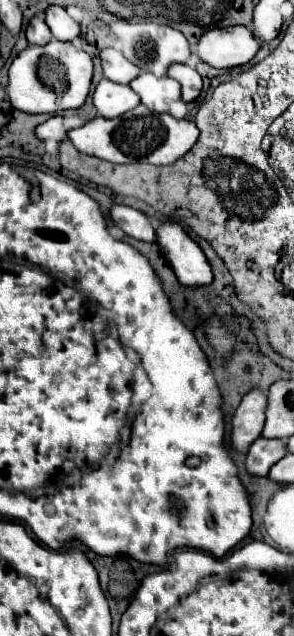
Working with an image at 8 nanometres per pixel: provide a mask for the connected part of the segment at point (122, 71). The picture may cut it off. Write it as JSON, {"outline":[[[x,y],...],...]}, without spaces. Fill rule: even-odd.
{"outline":[[[104,49],[100,53],[102,57],[102,71],[104,77],[108,77],[110,81],[116,83],[130,83],[132,79],[136,79],[140,75],[140,67],[134,65],[132,61],[128,61],[120,51],[116,49]]]}

